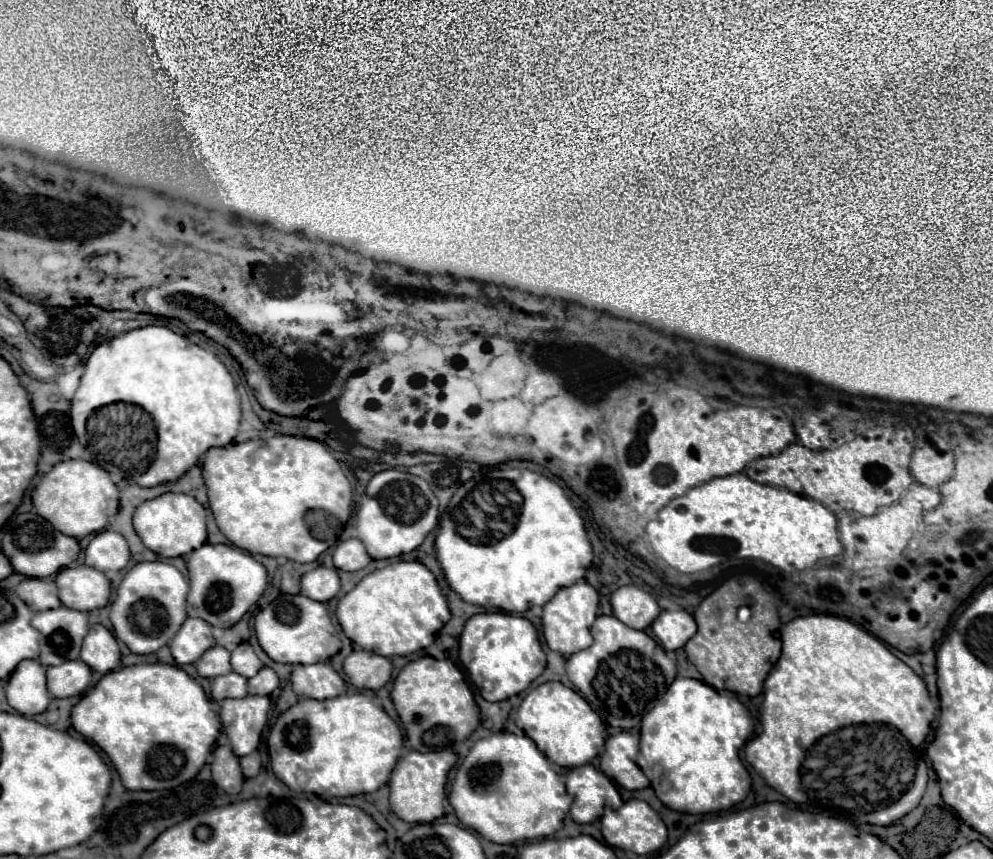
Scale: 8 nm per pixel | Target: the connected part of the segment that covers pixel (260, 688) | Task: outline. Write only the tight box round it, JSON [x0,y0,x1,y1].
[249,668,279,696]

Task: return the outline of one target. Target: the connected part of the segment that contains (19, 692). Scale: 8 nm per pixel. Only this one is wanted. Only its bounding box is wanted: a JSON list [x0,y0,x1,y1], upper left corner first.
[5,660,49,716]

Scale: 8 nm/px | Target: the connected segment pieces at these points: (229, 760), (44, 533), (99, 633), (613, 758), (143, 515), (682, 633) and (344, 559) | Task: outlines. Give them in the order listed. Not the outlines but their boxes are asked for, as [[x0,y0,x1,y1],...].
[[213,746,245,794],[1,512,79,578],[81,624,121,674],[601,732,649,790],[133,492,207,558],[651,610,697,650],[333,538,371,572]]

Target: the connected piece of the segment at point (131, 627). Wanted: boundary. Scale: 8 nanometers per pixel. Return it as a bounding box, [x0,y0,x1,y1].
[111,562,189,654]

